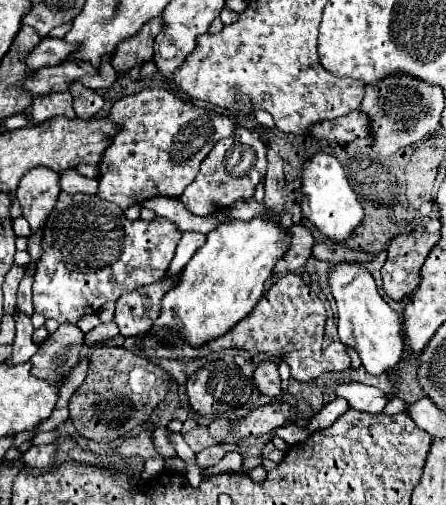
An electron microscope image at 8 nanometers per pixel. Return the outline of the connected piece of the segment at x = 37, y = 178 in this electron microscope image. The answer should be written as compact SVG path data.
M34 168L32 172L24 174L16 190L16 198L32 232L44 226L60 192L60 174L52 172L50 168Z

